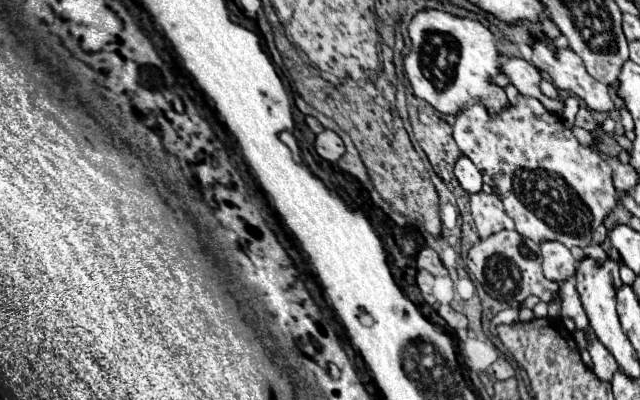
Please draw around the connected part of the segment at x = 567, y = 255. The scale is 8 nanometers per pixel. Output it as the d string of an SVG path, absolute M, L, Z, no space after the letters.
M542 242L542 258L544 258L544 276L548 280L562 282L564 278L572 276L576 270L576 258L572 252L560 242Z

